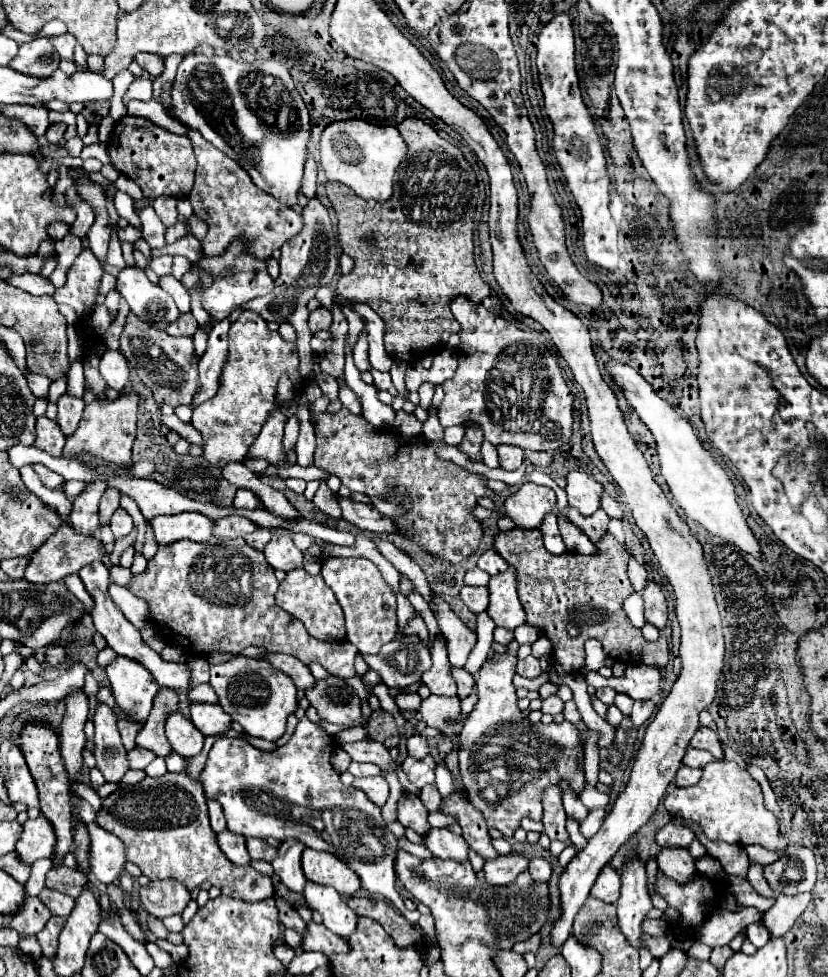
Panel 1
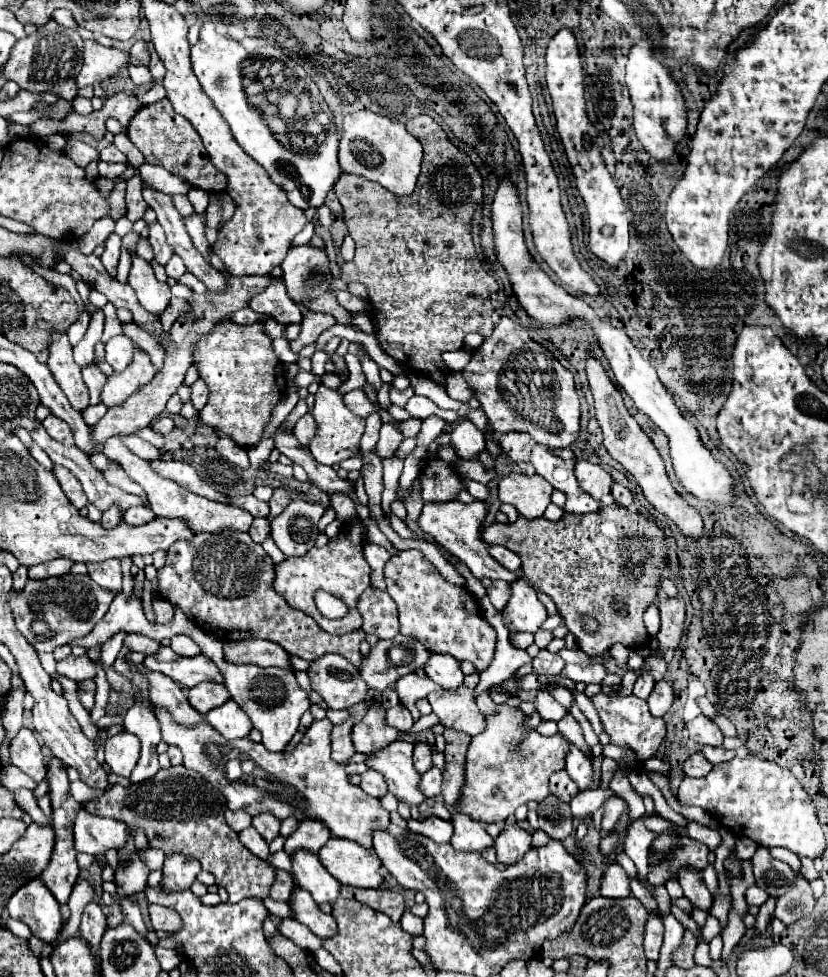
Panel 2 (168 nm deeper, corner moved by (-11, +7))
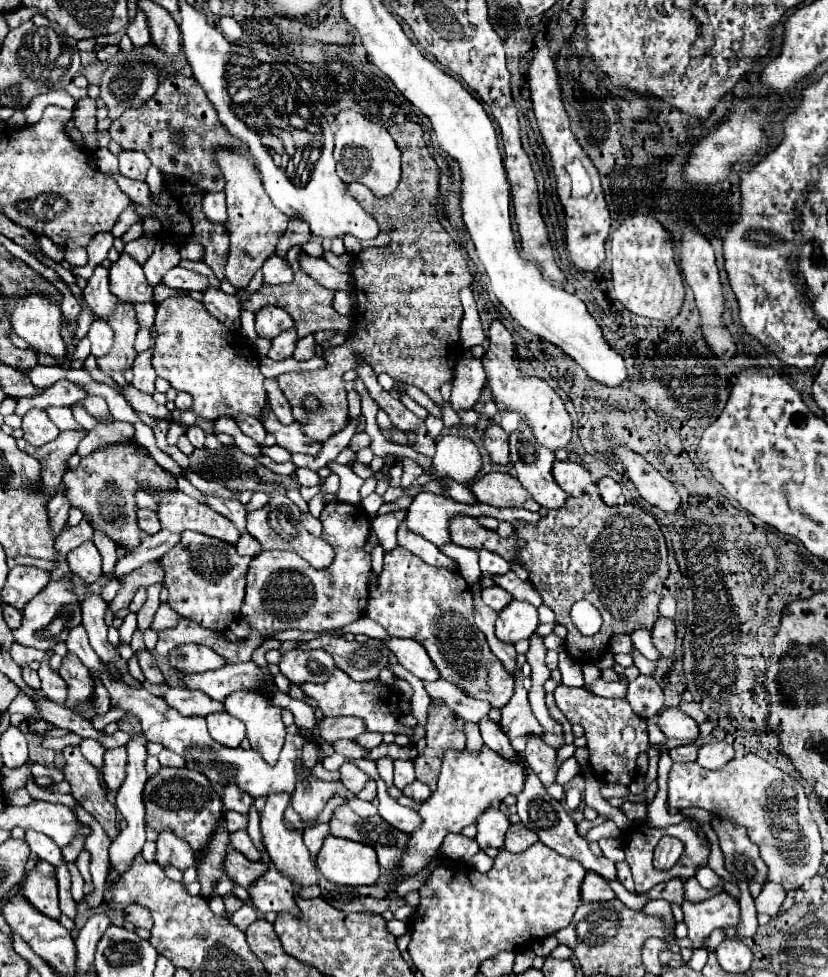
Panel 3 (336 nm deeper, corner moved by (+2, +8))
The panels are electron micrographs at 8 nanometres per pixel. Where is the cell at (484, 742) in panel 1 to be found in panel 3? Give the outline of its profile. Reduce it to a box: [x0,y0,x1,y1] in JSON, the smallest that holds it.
[387,747,525,891]

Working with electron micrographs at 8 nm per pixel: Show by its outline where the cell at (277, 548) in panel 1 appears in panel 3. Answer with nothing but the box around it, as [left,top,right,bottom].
[247,493,335,569]

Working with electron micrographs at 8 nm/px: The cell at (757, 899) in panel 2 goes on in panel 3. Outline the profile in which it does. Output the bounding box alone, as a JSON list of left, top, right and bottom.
[681,893,739,949]

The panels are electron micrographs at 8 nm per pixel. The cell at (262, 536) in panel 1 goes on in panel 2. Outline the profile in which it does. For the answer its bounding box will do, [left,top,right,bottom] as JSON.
[248,518,270,544]

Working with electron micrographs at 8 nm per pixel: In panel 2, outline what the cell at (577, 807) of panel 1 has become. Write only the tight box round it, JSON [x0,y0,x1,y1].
[566,746,594,790]

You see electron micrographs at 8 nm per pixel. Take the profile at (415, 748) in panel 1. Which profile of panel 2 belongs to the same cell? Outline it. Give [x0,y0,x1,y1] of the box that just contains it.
[414,742,432,774]

